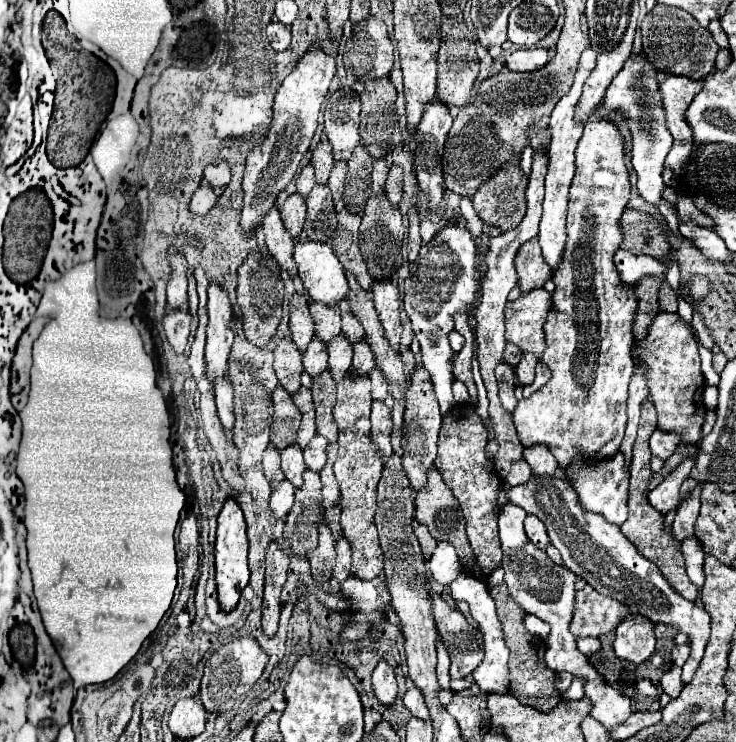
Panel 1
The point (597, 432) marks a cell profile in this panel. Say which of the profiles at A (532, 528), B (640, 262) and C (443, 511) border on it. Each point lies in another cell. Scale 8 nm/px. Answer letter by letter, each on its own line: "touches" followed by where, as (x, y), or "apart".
A: apart
B: touches (617, 270)
C: apart

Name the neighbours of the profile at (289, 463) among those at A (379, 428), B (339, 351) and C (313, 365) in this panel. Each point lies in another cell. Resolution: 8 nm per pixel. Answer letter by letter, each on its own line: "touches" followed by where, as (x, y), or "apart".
A: apart
B: apart
C: apart

